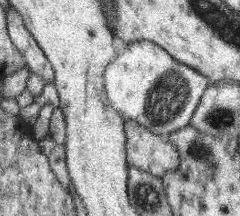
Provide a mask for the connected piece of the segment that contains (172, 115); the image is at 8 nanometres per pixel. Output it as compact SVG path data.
M150 40L131 41L106 68L106 94L119 112L155 133L167 135L190 124L210 77L181 64Z

